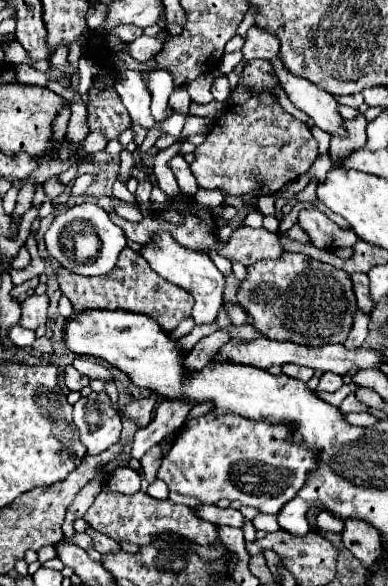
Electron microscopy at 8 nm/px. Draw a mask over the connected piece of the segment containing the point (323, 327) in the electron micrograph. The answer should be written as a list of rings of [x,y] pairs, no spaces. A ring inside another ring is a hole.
[[[284,253],[280,259],[258,261],[248,267],[246,281],[240,283],[238,301],[246,313],[254,317],[254,325],[268,337],[278,341],[294,341],[300,345],[326,345],[344,343],[352,327],[352,311],[356,309],[356,297],[348,273],[326,265],[322,261],[310,259],[300,253]]]

